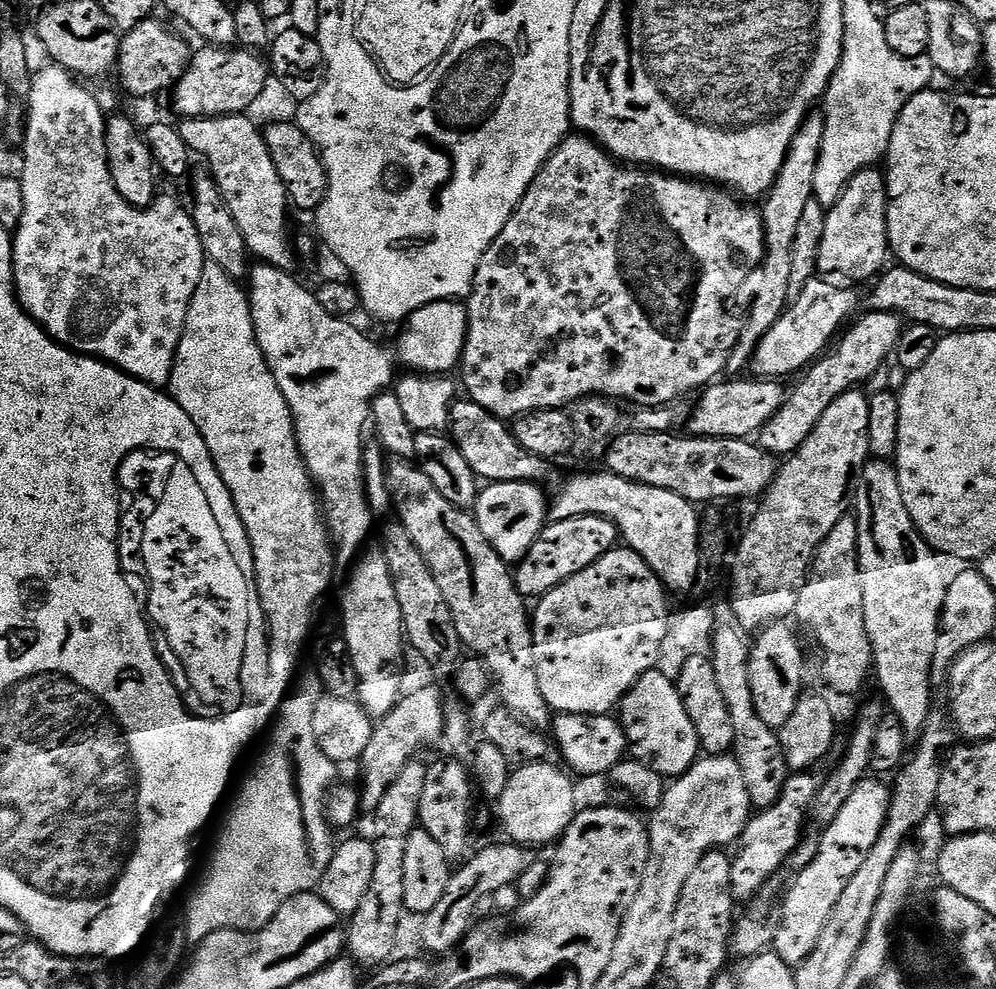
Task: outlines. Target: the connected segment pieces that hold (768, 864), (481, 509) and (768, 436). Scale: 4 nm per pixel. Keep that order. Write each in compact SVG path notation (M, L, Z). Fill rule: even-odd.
M800 770L789 775L778 799L769 808L759 809L742 830L734 855L731 857L730 882L732 895L737 901L752 900L772 879L780 867L787 865L805 835L806 810L811 809L812 799L818 794L821 777L812 770Z
M498 480L479 489L474 505L476 525L478 530L482 530L482 534L486 534L486 542L494 546L496 553L509 566L519 564L520 559L528 553L530 546L540 536L542 521L545 519L543 516L546 516L546 492L544 496L540 487L539 483L526 480Z
M868 310L865 313L852 329L849 327L835 341L831 351L821 355L799 377L800 385L793 392L791 389L787 393L784 405L764 423L758 433L758 443L764 451L773 454L795 452L802 446L802 442L806 442L806 438L810 438L814 426L818 426L818 418L826 414L826 406L830 406L830 402L837 400L843 392L853 391L863 380L870 379L883 366L884 359L895 353L896 343L900 341L902 331L901 317L895 312Z

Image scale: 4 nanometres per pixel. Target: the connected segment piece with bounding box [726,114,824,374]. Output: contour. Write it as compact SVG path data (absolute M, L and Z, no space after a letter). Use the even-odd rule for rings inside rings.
M809 114L800 123L799 130L794 134L790 146L786 150L786 158L782 162L782 170L776 176L771 188L766 193L762 204L764 217L764 259L751 269L750 288L752 284L752 305L748 308L748 321L743 321L738 333L735 348L732 349L726 365L727 371L740 374L744 367L756 355L756 346L760 343L770 326L778 322L778 318L790 303L790 266L792 265L792 247L794 234L798 234L798 221L802 218L802 210L806 210L806 202L813 197L815 167L818 164L819 151L822 148L824 118L820 114Z

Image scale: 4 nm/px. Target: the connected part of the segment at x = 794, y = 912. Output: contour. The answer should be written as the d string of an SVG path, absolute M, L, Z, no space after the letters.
M864 778L846 799L838 816L823 829L819 837L818 854L805 869L795 873L796 881L788 888L784 896L784 909L778 912L779 924L774 943L774 951L782 962L790 966L800 964L810 956L814 946L818 946L818 938L822 938L822 930L826 930L826 922L838 906L838 898L846 889L858 866L870 853L883 824L888 818L888 806L892 794L889 785L884 785L880 778Z

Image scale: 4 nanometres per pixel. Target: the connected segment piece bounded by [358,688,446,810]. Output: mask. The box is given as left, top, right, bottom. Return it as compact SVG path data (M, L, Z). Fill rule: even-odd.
M420 688L396 701L396 705L375 725L373 737L366 752L358 761L360 768L360 803L365 809L374 810L386 794L388 787L402 774L404 765L417 755L419 748L440 744L444 734L446 700L436 688Z

